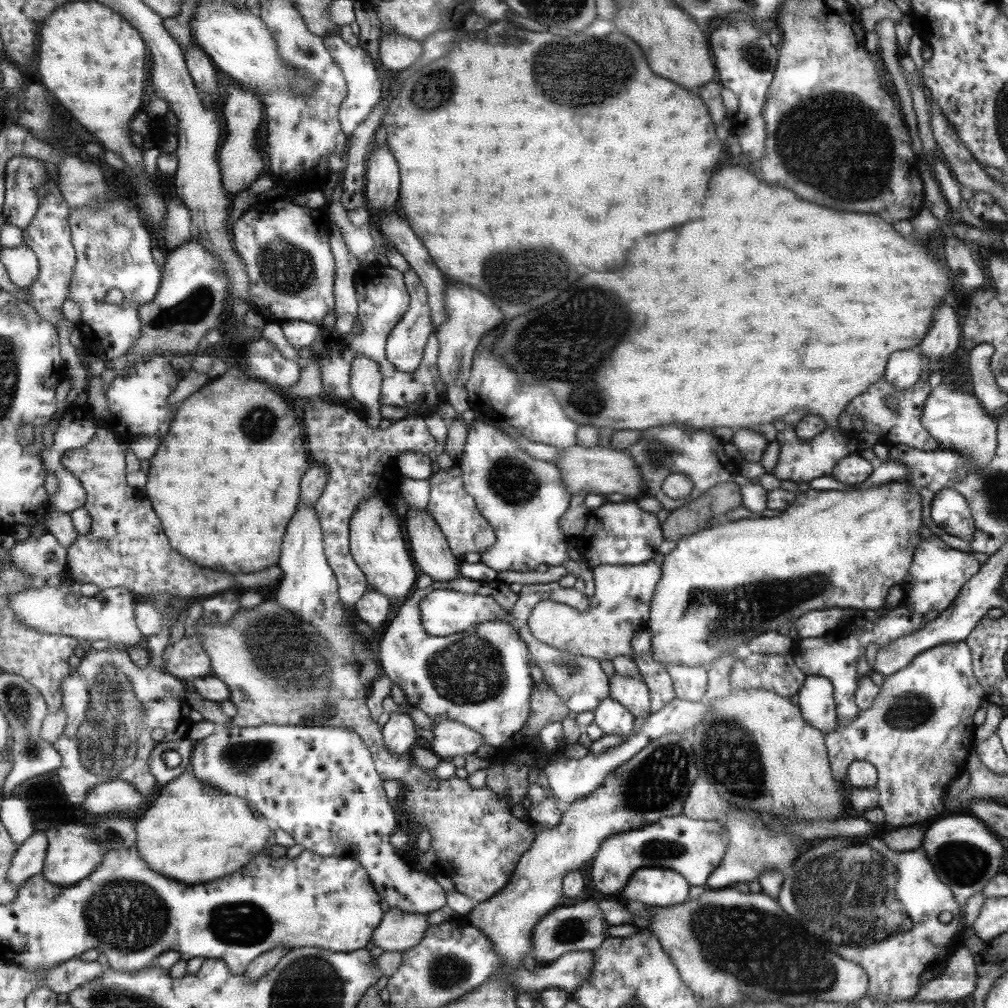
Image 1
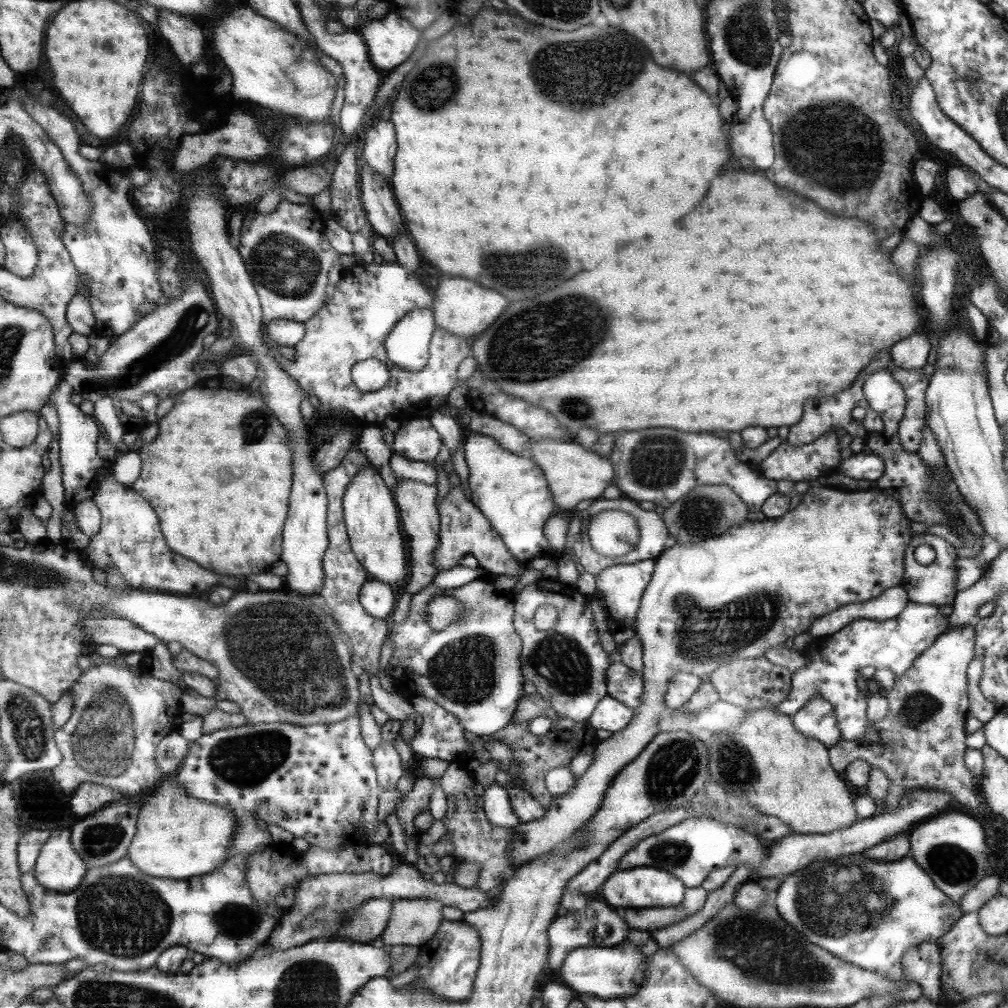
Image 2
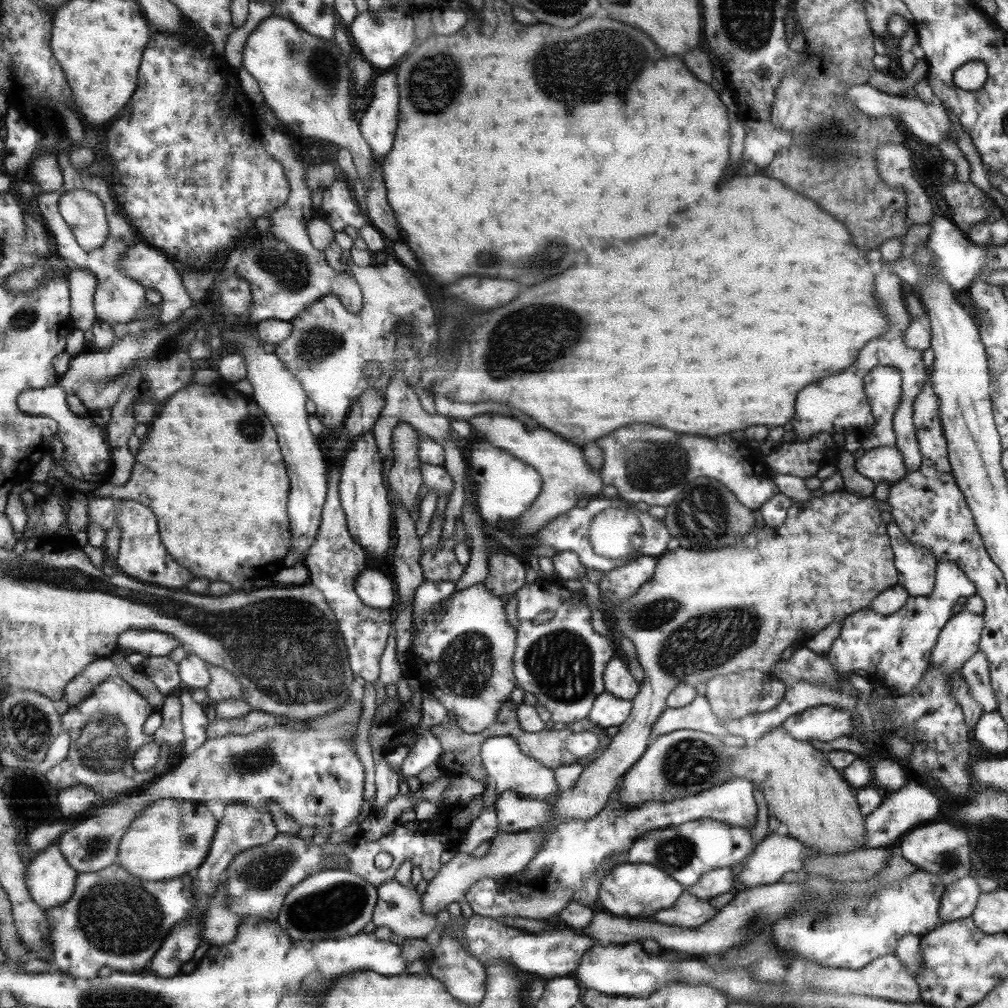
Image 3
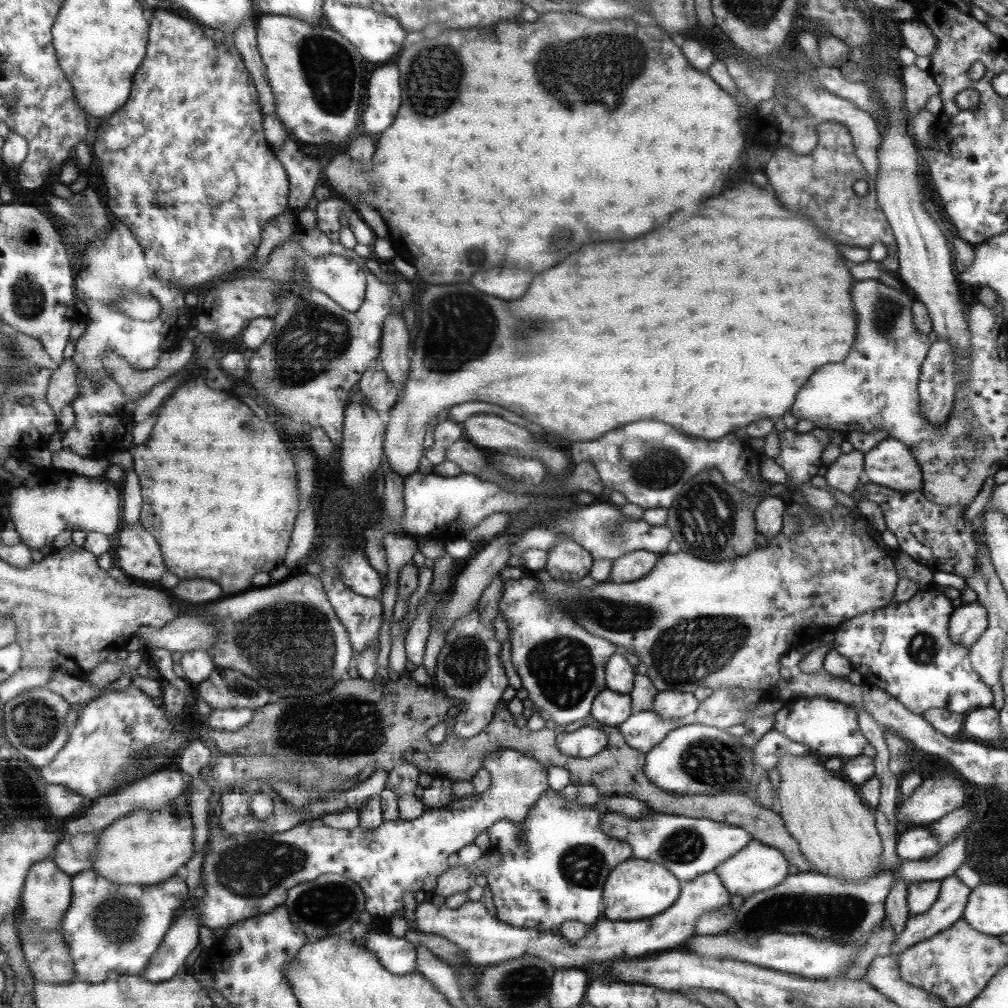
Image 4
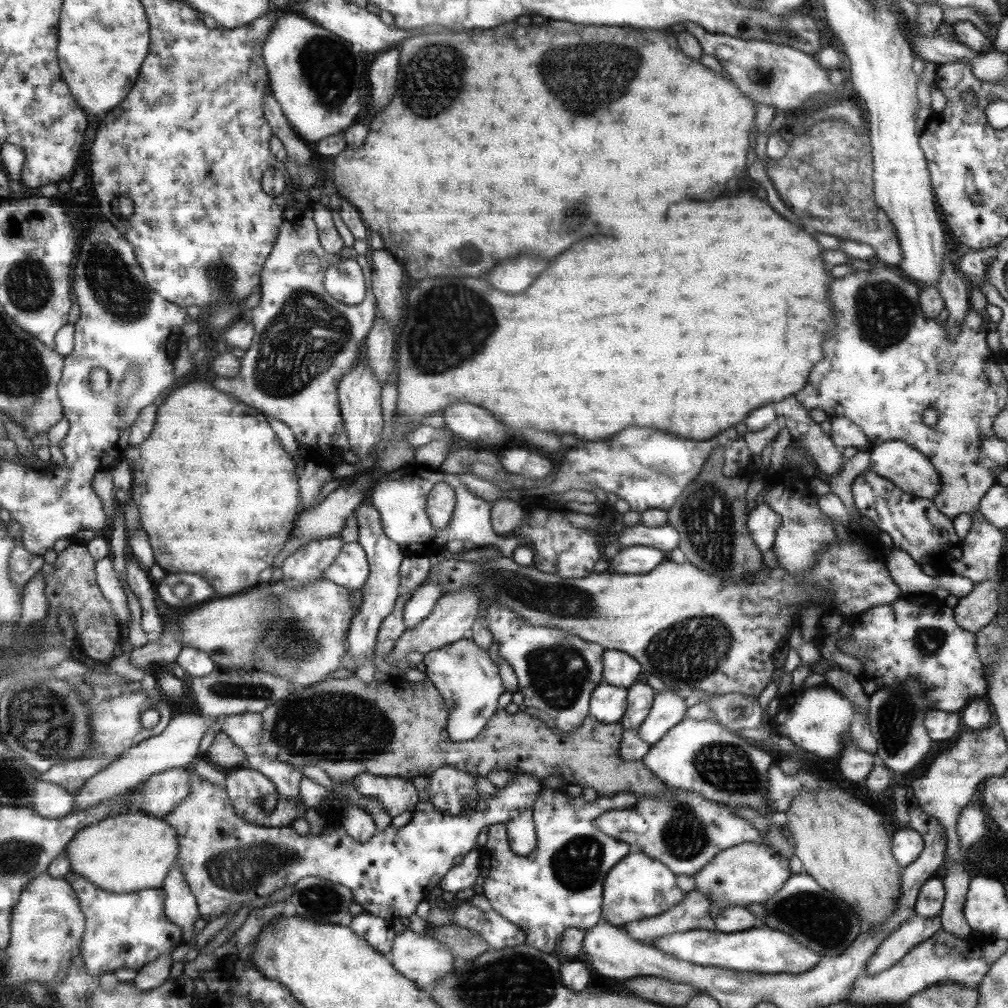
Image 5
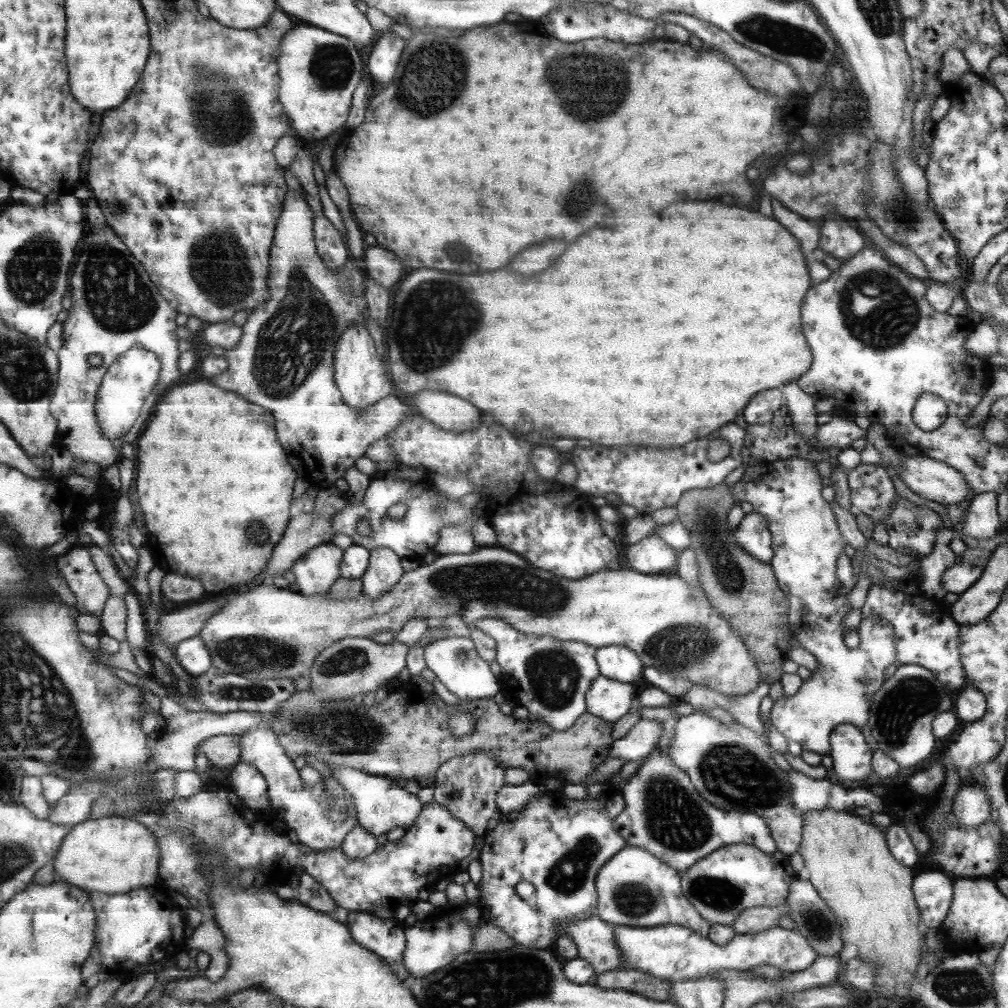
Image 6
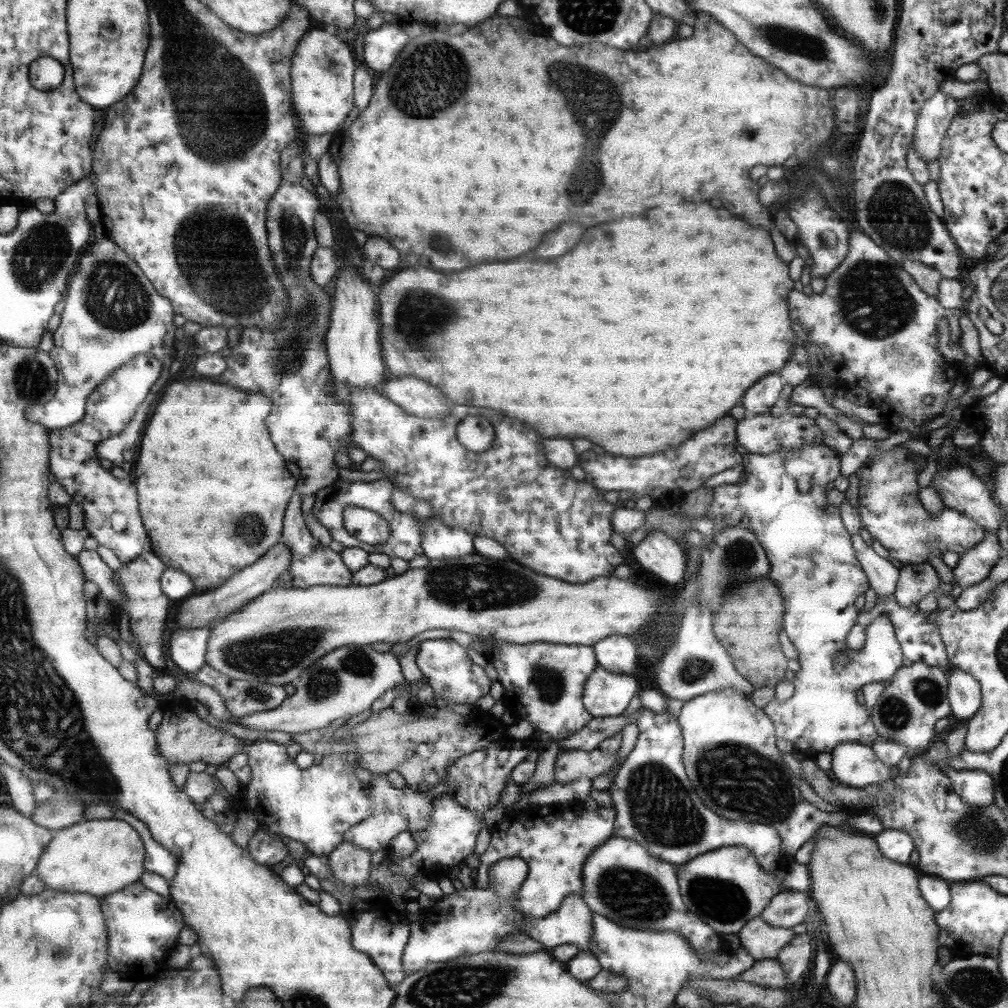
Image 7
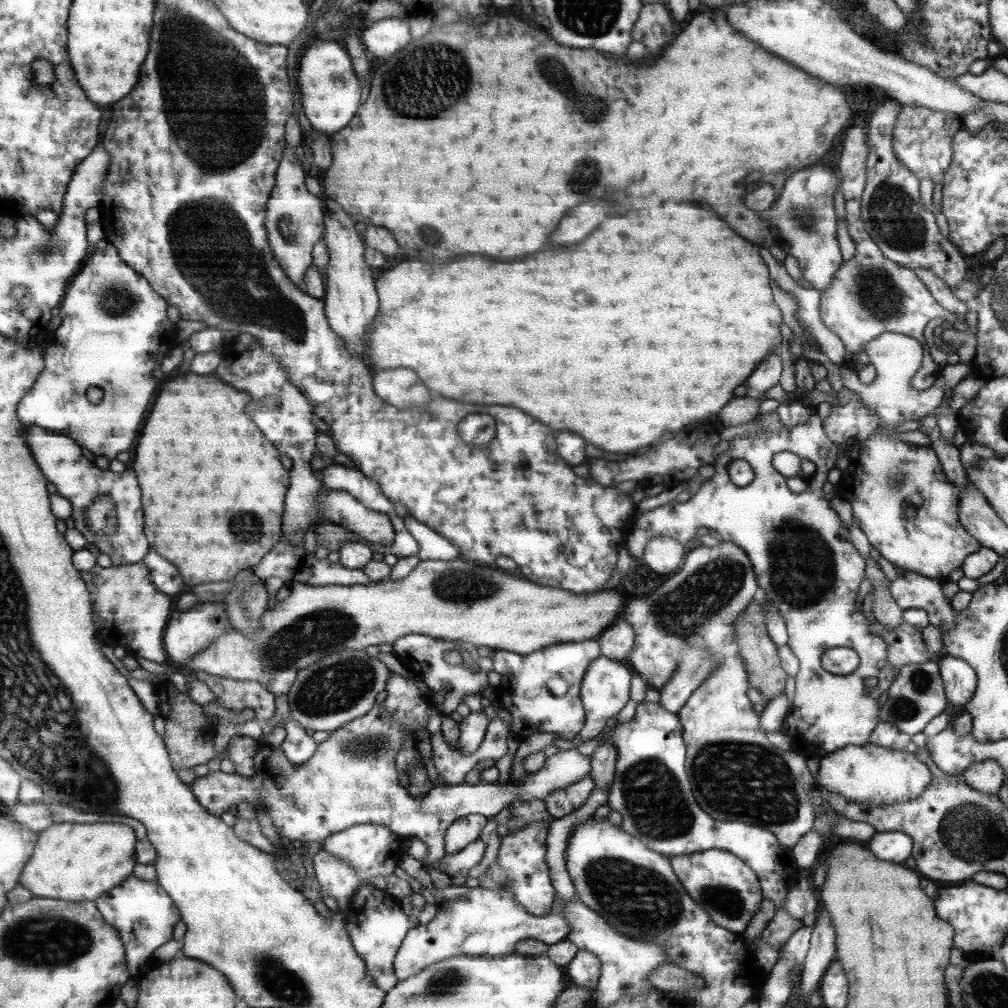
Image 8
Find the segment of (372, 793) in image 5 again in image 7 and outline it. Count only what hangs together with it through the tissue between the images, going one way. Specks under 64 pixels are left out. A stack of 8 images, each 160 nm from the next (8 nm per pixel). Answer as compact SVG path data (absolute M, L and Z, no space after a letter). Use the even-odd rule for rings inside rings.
M380 814L370 816L362 822L354 824L350 831L346 832L343 843L349 843L353 847L366 850L373 854L377 850L389 851L389 843L406 830L406 820L402 814Z

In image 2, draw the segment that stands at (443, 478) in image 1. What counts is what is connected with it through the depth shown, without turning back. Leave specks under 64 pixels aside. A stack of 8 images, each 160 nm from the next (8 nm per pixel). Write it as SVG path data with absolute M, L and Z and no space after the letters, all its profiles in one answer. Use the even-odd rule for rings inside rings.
M460 485L457 488L449 487L447 495L438 505L438 514L438 546L432 552L432 565L437 573L457 566L463 556L471 554L477 560L478 566L491 575L511 576L518 580L523 574L524 568L519 564L519 560L511 554L502 537L491 528L490 521L473 503L467 501Z

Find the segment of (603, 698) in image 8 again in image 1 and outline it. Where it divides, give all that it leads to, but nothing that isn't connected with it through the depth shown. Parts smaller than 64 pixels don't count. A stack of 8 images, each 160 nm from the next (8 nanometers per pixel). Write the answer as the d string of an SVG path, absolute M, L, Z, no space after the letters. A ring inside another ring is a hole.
M610 697L604 699L593 711L594 724L604 735L627 736L634 728L634 716Z

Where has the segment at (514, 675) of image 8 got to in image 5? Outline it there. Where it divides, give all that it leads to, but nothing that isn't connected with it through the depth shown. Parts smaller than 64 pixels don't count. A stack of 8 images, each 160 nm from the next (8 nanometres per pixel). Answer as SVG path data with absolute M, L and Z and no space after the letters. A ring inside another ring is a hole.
M491 604L484 613L484 622L492 634L492 640L497 644L497 654L503 658L517 678L516 691L523 696L523 705L540 711L543 718L554 721L554 727L564 734L575 732L590 712L591 691L602 680L602 645L583 640L569 632L561 632L552 626L535 626L527 624L518 614L511 612L500 604Z

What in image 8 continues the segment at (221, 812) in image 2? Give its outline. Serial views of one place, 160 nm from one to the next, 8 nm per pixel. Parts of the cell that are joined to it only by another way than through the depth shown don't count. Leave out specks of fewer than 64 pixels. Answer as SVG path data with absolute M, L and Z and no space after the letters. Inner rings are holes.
M53 823L40 833L34 855L21 873L20 884L37 898L96 901L133 875L138 842L136 830L122 823Z

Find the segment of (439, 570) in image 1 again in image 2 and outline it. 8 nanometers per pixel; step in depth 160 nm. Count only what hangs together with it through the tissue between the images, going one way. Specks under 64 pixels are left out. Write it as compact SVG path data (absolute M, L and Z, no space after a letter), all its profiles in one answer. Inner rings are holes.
M397 479L395 484L395 501L398 502L399 516L402 517L403 532L408 538L408 570L409 579L404 586L404 592L414 595L423 590L431 579L434 578L436 570L432 565L432 552L438 546L438 532L440 527L440 516L435 506L435 486L423 484L422 482L410 481L409 479Z

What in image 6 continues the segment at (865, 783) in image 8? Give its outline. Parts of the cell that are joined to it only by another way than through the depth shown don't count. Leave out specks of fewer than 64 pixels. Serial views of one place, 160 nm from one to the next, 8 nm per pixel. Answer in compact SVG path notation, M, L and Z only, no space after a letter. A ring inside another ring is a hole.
M839 725L830 732L830 757L833 765L830 769L830 775L840 780L861 781L865 780L870 774L871 760L873 760L873 751L866 744L863 734L852 725Z

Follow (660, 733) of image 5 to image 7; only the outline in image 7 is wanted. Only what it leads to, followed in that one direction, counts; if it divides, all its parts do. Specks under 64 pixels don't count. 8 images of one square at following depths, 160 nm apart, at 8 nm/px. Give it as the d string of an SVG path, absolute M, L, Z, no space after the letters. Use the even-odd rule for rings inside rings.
M596 748L589 752L580 750L558 752L553 766L553 783L567 784L583 777L591 780L608 774L616 765L616 761L616 752L603 754Z

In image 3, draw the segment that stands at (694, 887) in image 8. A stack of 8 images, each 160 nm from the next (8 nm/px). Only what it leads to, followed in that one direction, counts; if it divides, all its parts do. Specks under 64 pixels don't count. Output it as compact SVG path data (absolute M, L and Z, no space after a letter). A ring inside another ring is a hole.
M783 831L769 833L742 862L741 870L734 876L736 888L777 883L785 872L800 874L802 862L813 855L817 855L817 852L803 847Z

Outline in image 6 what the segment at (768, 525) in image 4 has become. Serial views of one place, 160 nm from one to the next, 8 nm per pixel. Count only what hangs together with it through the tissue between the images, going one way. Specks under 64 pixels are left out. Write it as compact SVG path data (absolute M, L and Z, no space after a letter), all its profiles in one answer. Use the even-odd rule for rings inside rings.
M746 511L733 528L734 543L755 560L768 564L774 556L766 520L757 512Z

